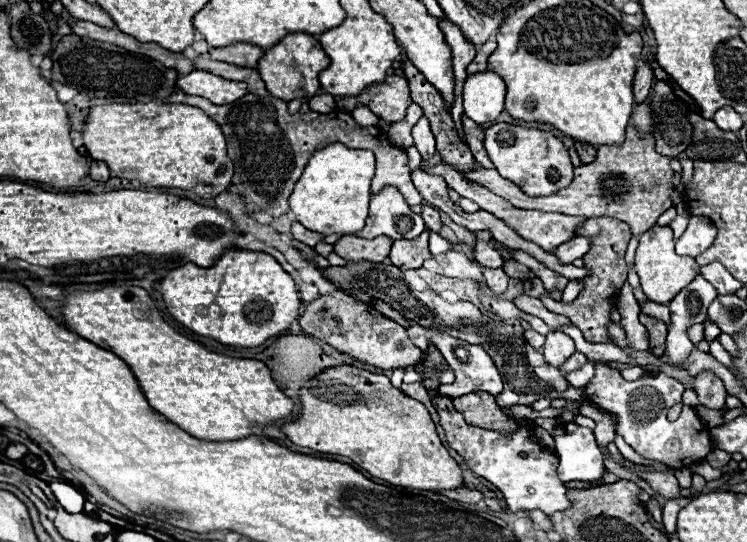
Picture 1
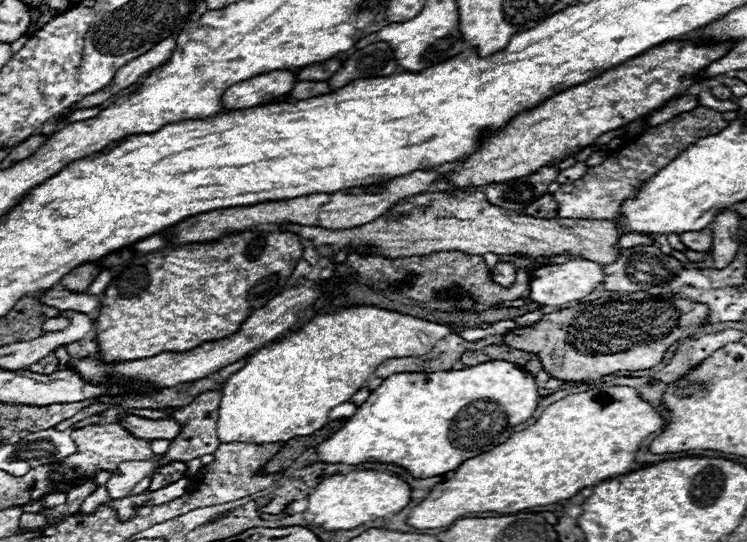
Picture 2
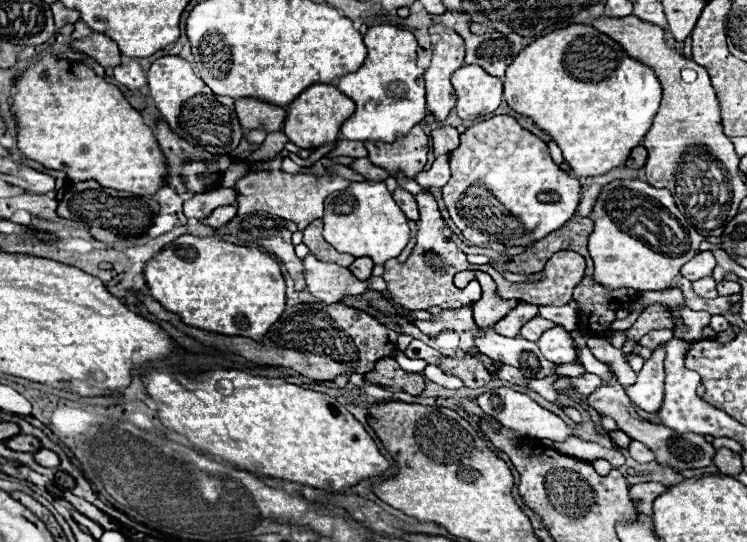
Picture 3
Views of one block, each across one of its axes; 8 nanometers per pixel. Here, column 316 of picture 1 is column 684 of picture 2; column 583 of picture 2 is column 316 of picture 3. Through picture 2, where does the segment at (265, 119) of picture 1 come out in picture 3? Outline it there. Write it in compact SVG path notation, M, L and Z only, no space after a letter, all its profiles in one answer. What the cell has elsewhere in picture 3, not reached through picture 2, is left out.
M278 154L270 162L266 162L270 168L268 170L256 170L260 162L248 164L248 174L240 178L234 186L236 190L236 206L238 214L254 214L254 212L268 212L274 216L282 216L286 220L292 220L298 224L298 230L304 230L310 222L322 218L324 212L324 200L336 190L344 190L350 182L336 176L336 174L326 174L326 176L308 176L308 174L288 174L280 170L282 156Z

